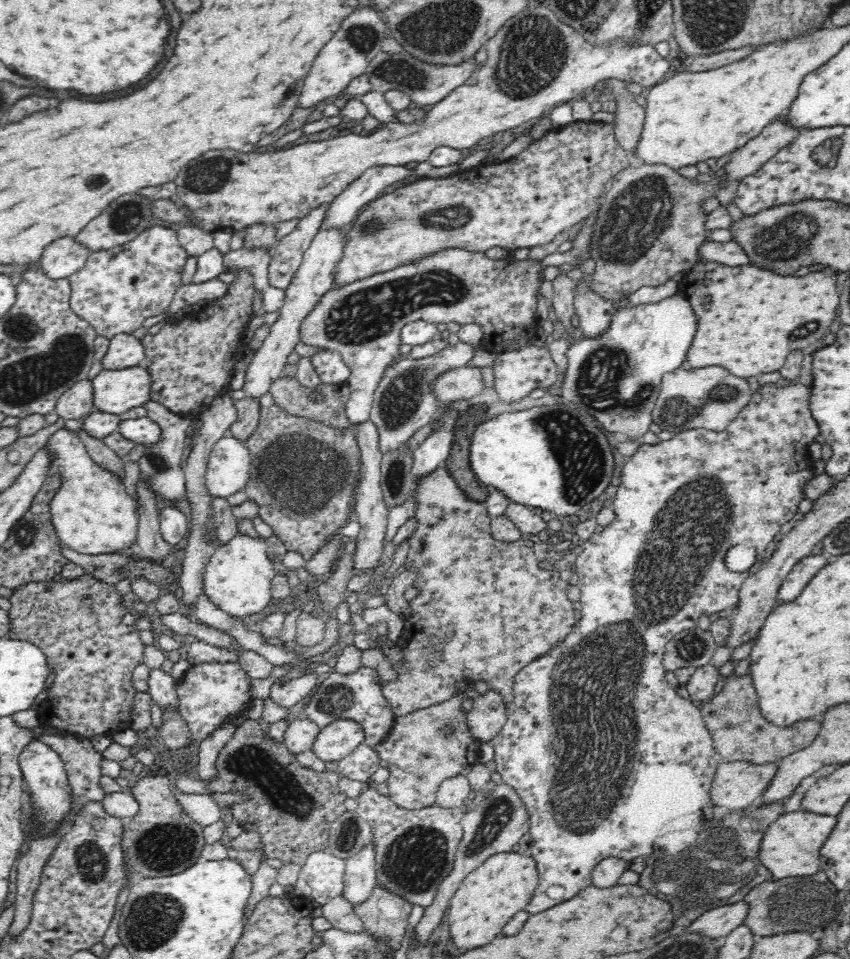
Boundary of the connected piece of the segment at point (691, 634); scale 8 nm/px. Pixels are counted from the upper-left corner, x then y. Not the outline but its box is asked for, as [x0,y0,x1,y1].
[663,626,716,672]

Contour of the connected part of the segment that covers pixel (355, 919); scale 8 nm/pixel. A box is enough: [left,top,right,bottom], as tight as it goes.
[322,895,364,934]

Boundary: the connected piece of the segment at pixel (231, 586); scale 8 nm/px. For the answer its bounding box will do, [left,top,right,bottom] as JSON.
[203,534,275,617]

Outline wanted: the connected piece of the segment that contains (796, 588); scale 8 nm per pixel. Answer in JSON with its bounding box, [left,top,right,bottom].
[777,555,826,604]

